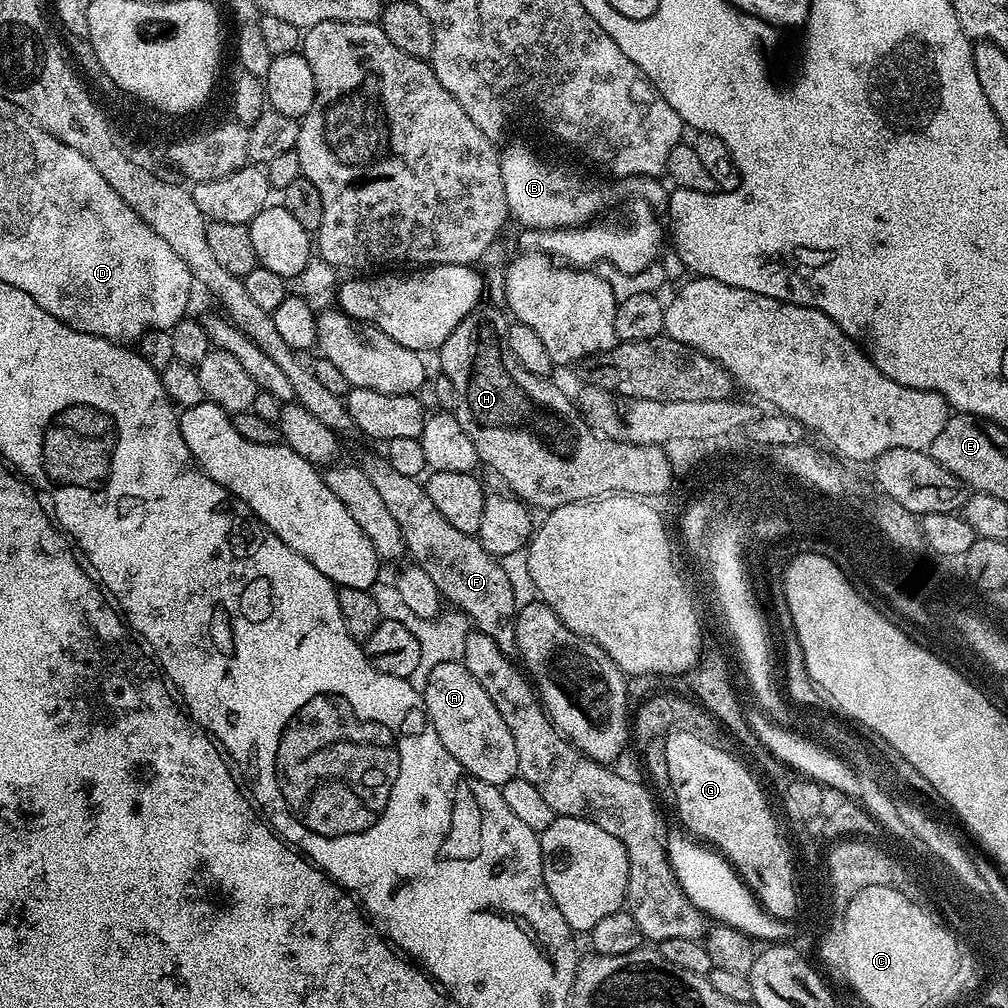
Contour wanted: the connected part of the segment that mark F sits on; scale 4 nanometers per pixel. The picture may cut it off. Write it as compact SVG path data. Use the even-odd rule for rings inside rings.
M383 455L366 457L362 467L374 490L378 490L383 504L390 509L394 522L398 522L407 555L426 570L426 574L430 574L441 597L447 603L449 600L453 609L463 612L475 631L494 638L502 654L515 657L518 605L503 563L490 555L473 533L454 530L454 526L442 518L438 506L434 506L430 494L426 494L417 477L398 474Z

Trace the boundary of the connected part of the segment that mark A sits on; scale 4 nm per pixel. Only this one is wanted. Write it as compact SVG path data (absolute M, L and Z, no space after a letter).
M442 662L434 666L434 670L428 672L422 695L428 721L434 726L442 746L450 750L450 754L462 765L468 775L473 776L475 780L497 786L510 782L518 775L518 750L514 750L514 737L510 735L506 722L502 722L502 714L498 714L494 702L490 702L490 694L486 694L482 686L478 686L474 674L470 674L470 670L466 670L462 662Z

